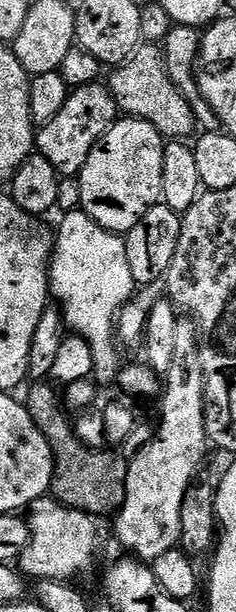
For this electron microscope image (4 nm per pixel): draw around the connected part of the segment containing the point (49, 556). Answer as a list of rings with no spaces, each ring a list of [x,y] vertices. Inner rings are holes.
[[[53,497],[37,499],[28,508],[30,540],[20,556],[21,574],[34,581],[74,581],[81,571],[88,570],[94,563],[94,554],[98,551],[98,527],[94,523],[97,523],[95,516],[66,507]]]

